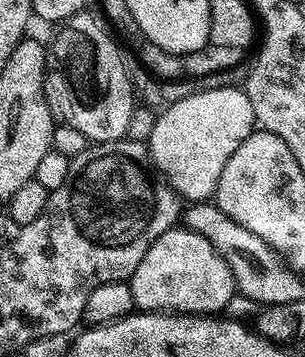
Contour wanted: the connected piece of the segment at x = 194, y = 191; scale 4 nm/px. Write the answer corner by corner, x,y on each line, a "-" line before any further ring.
239,86
194,93
194,97
182,97
182,101
174,101
157,114
152,135
146,141
148,154
151,162
156,162
155,170
172,184
181,200
208,201
216,194
226,161
256,126
250,97

